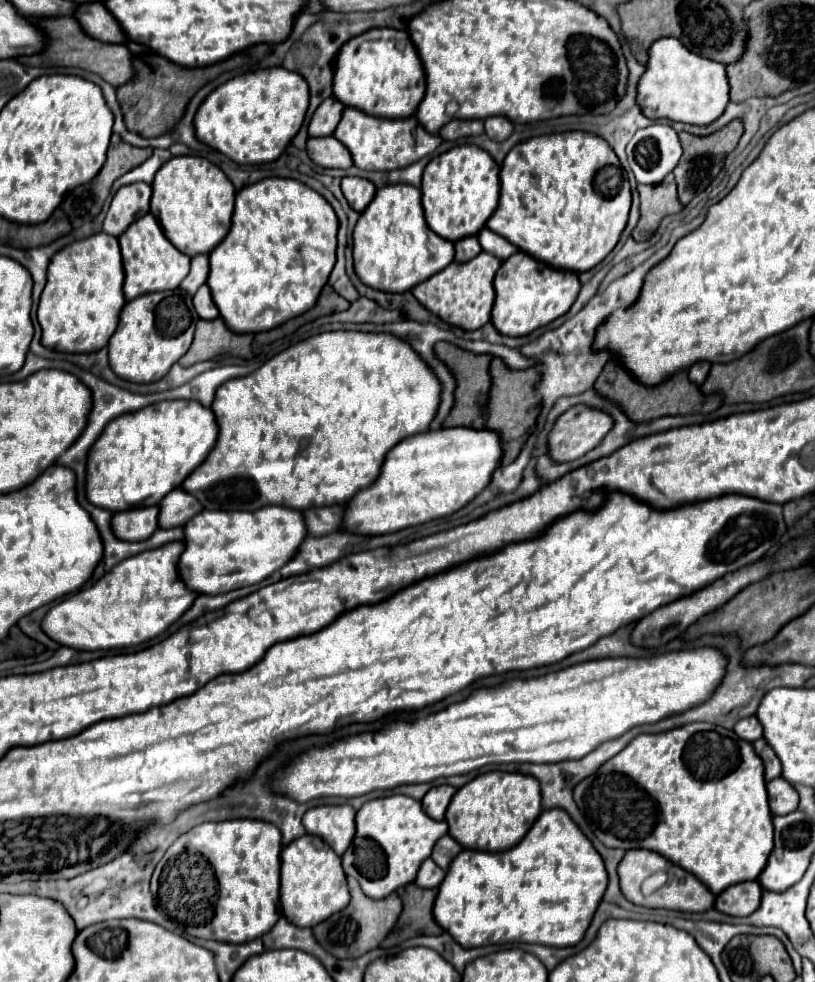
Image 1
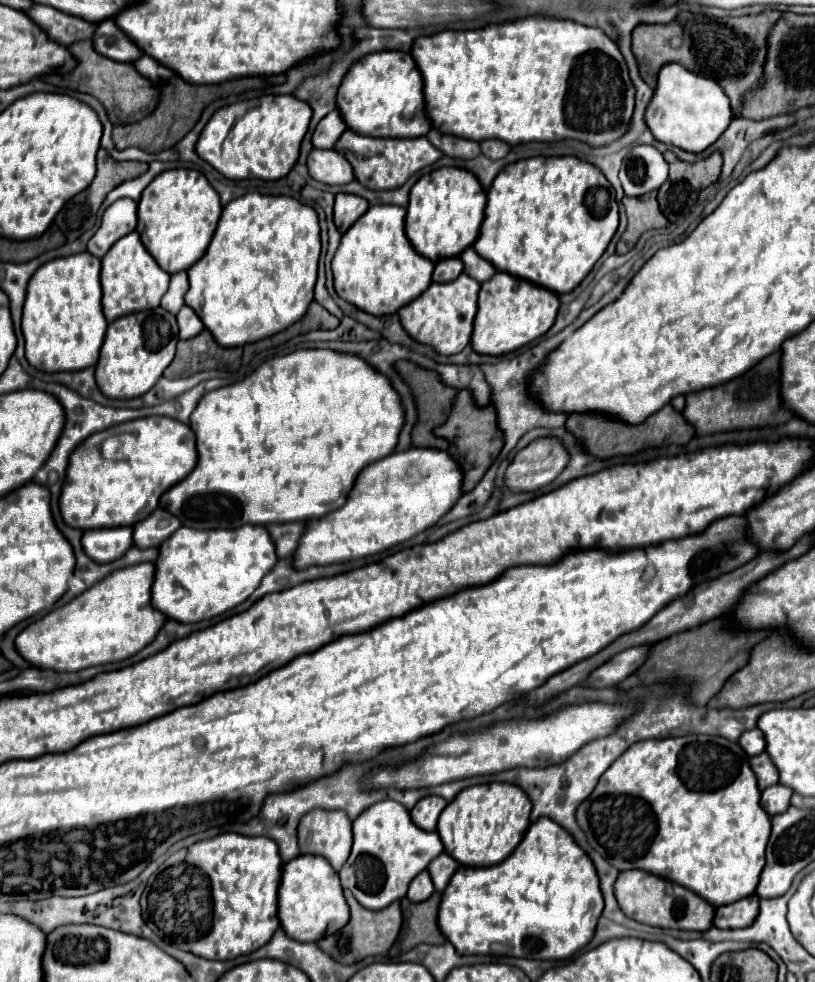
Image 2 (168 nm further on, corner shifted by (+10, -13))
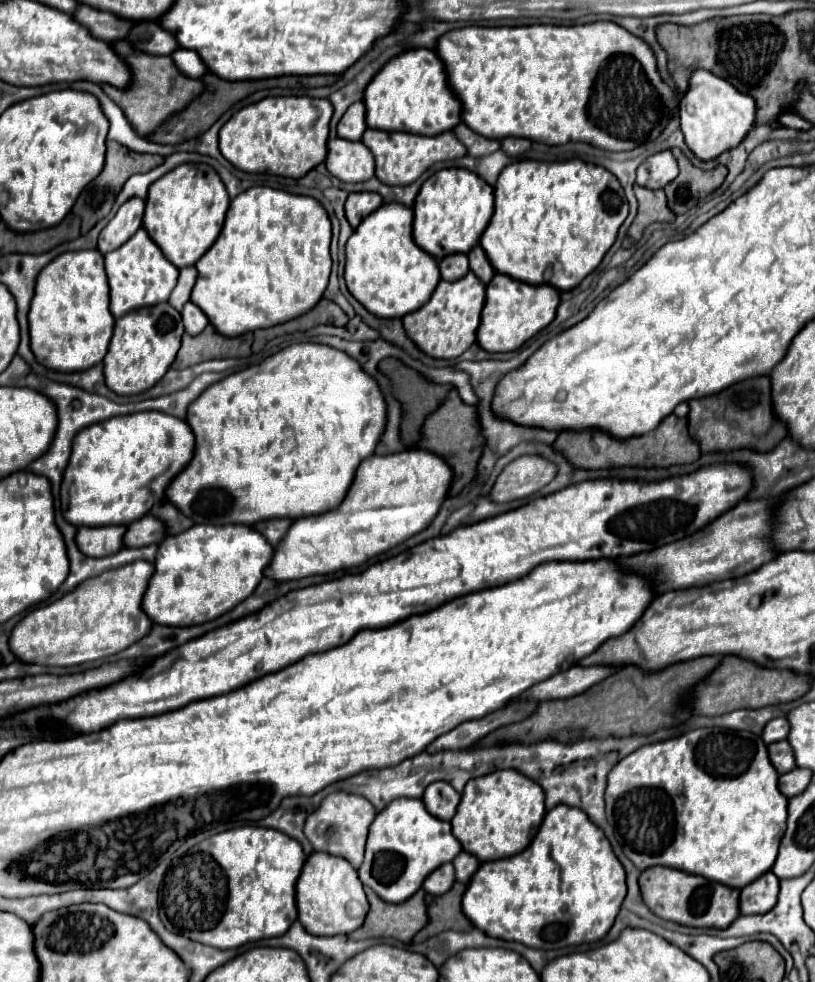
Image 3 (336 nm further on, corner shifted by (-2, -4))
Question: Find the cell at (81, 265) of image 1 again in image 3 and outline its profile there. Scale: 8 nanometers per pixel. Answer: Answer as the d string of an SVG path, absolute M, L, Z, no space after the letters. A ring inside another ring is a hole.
M67 251L39 273L29 311L31 351L35 359L57 371L85 371L103 361L113 335L115 317L109 311L109 283L101 251Z

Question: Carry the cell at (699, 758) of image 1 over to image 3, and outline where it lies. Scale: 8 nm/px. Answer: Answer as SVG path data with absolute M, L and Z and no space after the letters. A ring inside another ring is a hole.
M721 727L693 729L673 739L643 745L623 757L609 773L605 813L607 821L623 837L623 853L637 869L663 865L743 889L771 871L785 833L787 797L779 793L777 777L761 737Z

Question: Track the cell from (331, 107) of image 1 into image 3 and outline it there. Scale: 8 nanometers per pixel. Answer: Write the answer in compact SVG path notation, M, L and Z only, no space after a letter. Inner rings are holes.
M359 101L359 103L353 103L353 105L345 111L343 119L341 119L339 125L337 125L337 135L339 135L341 139L359 141L365 129L367 129L367 125L365 125L365 105Z

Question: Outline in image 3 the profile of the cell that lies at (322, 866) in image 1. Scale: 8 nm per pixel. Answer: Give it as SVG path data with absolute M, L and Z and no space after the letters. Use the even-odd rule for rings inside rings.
M311 853L303 865L303 871L297 881L297 911L299 921L311 935L345 935L363 925L361 917L347 915L347 903L357 901L363 909L369 909L363 883L357 877L357 871L343 857L329 853Z

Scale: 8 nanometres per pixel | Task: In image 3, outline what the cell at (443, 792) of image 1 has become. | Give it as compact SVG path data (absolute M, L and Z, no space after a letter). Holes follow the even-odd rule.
M435 781L425 789L423 803L431 815L443 821L451 821L455 815L455 809L459 805L461 795L445 781Z

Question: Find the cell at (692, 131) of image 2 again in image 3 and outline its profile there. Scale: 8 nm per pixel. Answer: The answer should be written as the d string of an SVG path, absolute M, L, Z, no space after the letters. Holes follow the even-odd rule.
M695 69L689 77L689 87L679 99L679 119L681 119L681 131L685 135L687 147L703 161L715 159L723 151L731 149L743 135L747 135L747 129L755 123L755 101L749 95L739 93L731 83L725 79L713 75L705 69Z

